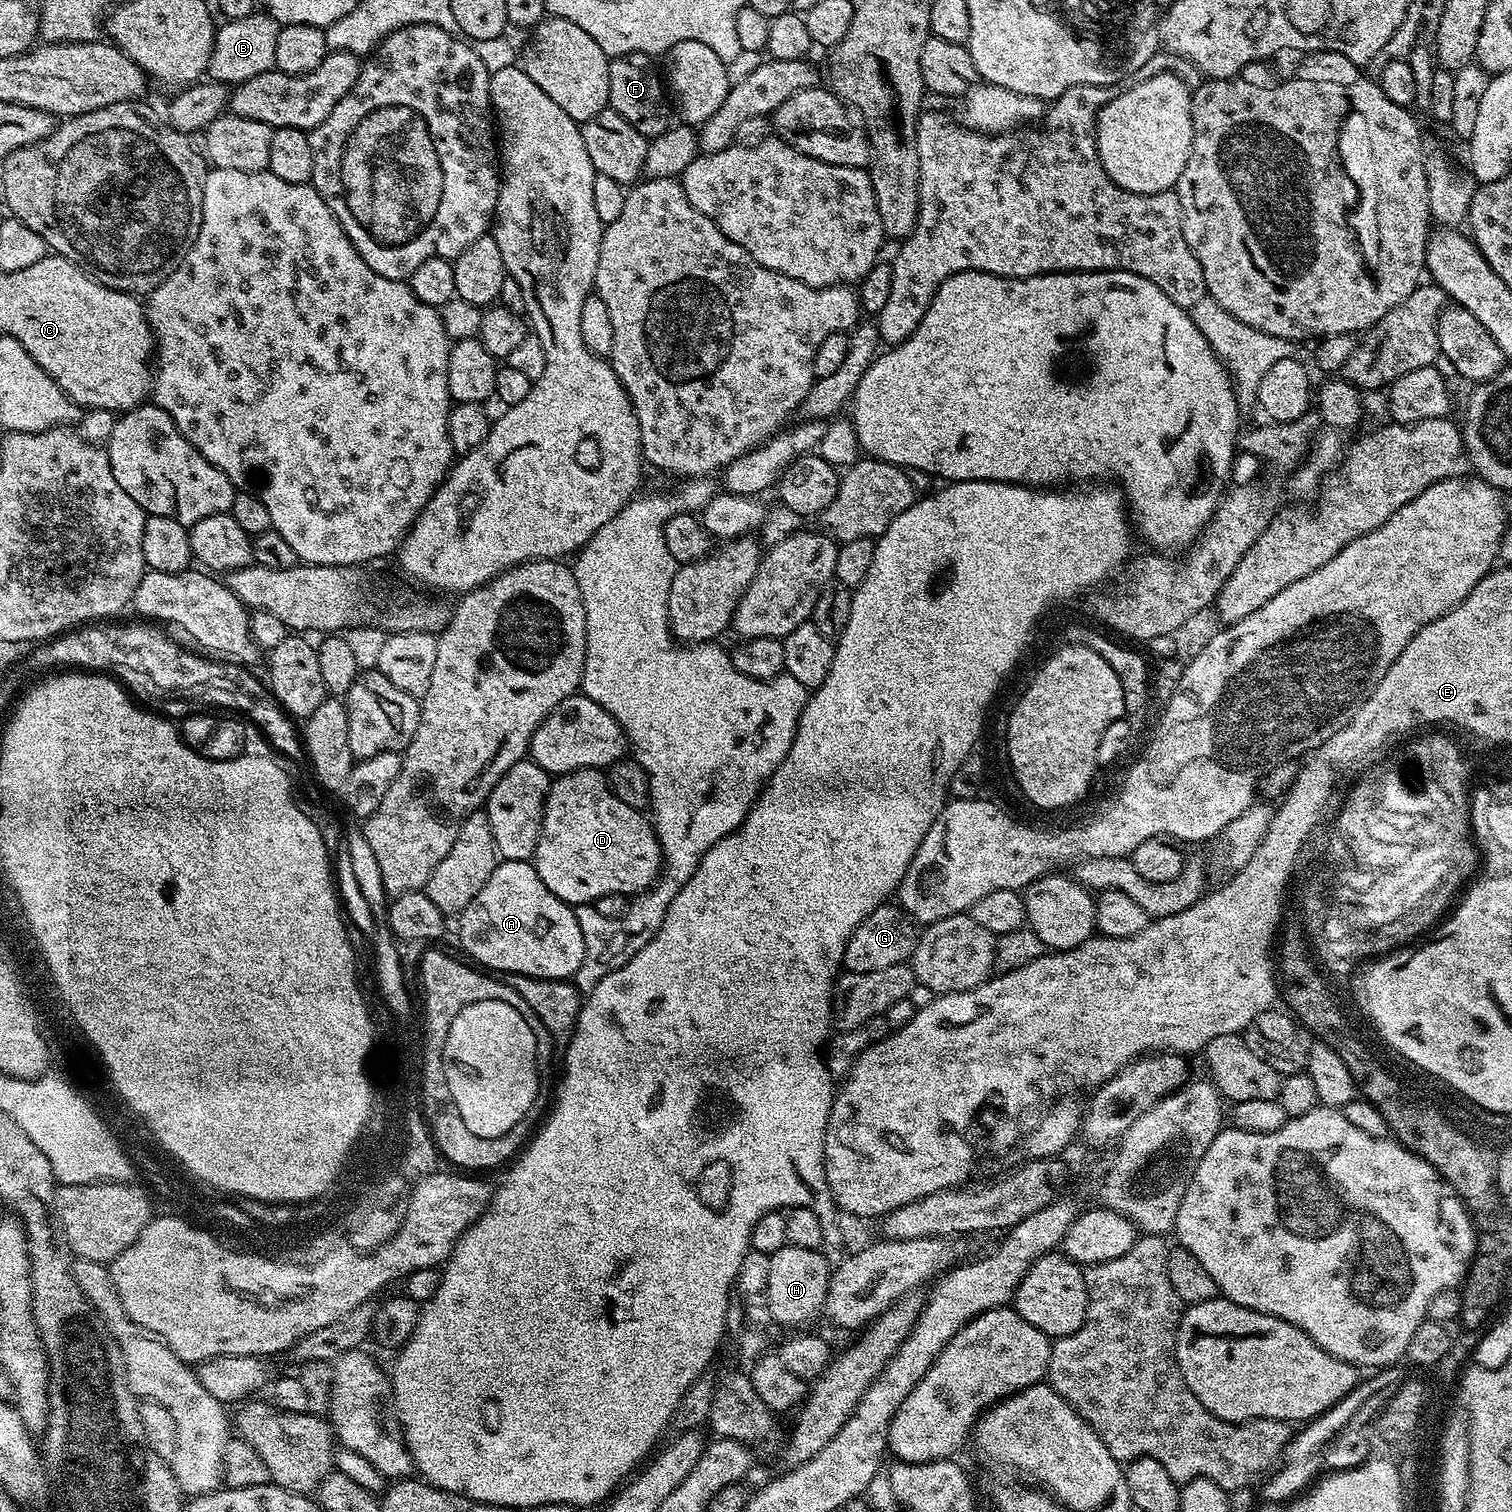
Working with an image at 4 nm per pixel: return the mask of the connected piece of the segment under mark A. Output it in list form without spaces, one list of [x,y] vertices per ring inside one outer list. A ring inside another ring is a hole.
[[[500,860],[494,874],[486,878],[486,886],[482,886],[478,894],[474,894],[474,902],[470,902],[470,906],[466,906],[466,910],[460,913],[460,920],[460,948],[468,951],[473,956],[471,959],[481,969],[491,970],[496,974],[516,973],[536,979],[571,981],[578,966],[582,966],[584,943],[576,908],[562,902],[548,889],[546,882],[538,878],[535,863],[526,860]]]

